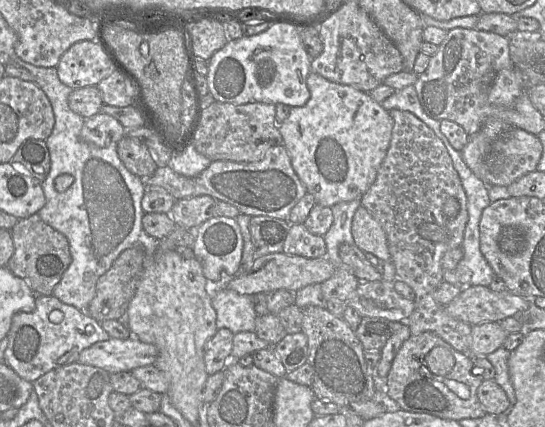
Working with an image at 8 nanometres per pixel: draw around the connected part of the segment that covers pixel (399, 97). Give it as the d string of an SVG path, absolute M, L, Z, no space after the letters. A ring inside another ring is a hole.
M409 85L403 89L395 91L394 94L385 99L380 105L382 105L382 107L388 112L392 109L411 112L431 128L443 143L449 142L440 129L440 121L431 118L423 110L414 85Z

